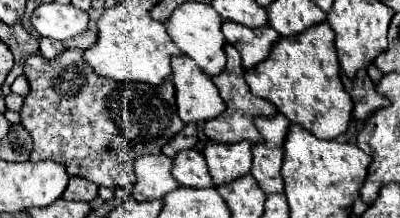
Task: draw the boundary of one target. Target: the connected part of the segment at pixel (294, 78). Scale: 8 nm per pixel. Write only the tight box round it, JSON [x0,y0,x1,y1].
[245,23,353,139]

